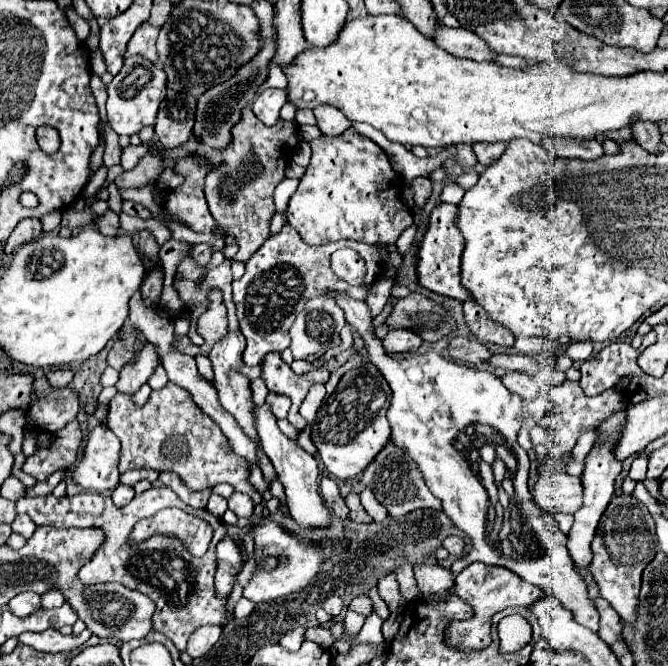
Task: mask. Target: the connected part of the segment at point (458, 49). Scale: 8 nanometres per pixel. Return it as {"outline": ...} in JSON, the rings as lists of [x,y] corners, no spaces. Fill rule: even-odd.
{"outline":[[[437,21],[437,33],[433,33],[433,41],[457,55],[457,57],[467,57],[467,59],[475,59],[475,61],[491,61],[491,49],[485,45],[485,41],[481,41],[481,37],[477,37],[475,33],[469,33],[467,29],[453,29],[443,25],[441,21]]]}

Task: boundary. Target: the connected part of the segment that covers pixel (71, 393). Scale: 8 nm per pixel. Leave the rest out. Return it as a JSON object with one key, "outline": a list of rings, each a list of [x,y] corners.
{"outline":[[[71,387],[53,389],[47,397],[37,399],[27,409],[27,417],[31,417],[43,431],[51,433],[75,421],[77,413],[79,413],[79,395]]]}

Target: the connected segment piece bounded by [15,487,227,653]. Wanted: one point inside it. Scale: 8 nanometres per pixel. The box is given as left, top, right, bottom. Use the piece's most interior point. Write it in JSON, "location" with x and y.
{"location":[181,585]}

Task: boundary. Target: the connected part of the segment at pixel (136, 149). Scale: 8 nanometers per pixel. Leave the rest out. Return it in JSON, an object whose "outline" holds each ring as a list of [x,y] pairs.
{"outline":[[[141,143],[141,145],[129,145],[129,147],[125,147],[125,149],[123,149],[123,155],[121,155],[121,165],[123,165],[123,169],[135,167],[145,153],[147,153],[147,149],[145,149],[143,143]]]}

